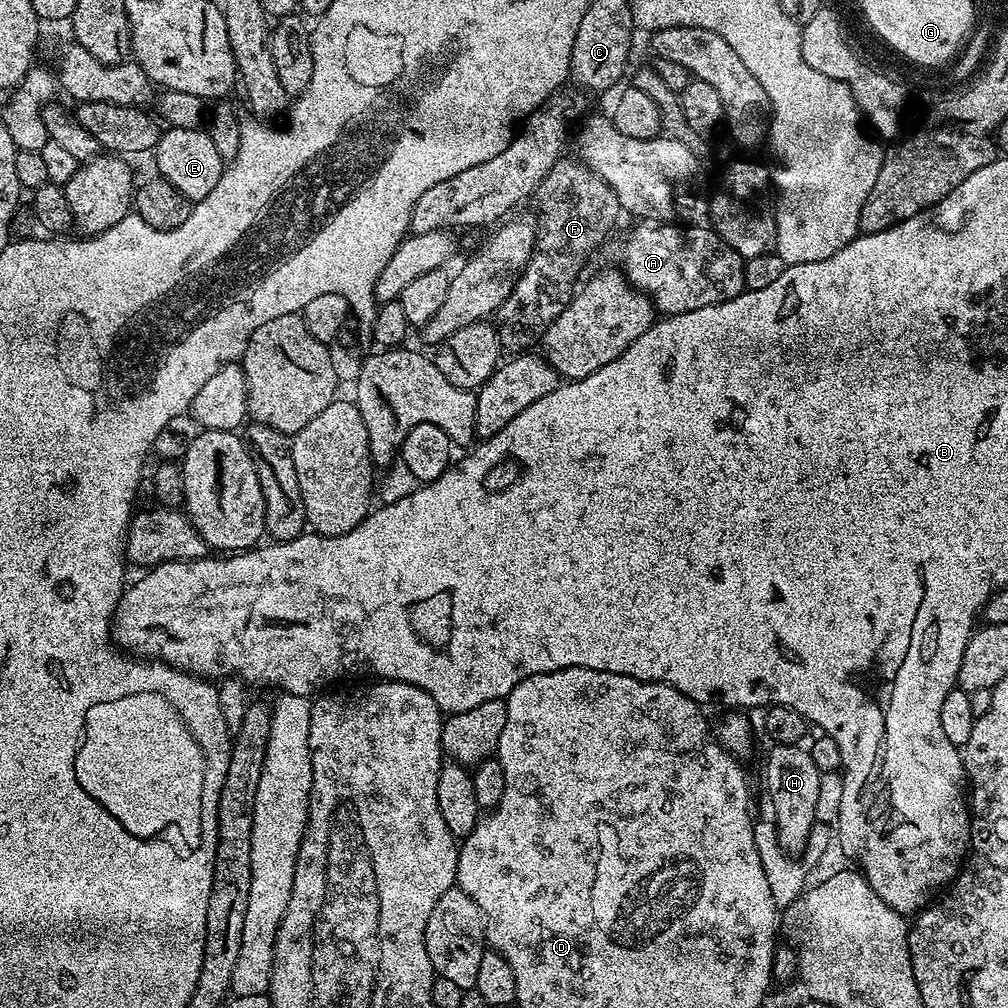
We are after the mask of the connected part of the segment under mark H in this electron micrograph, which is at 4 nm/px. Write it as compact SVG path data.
M778 744L771 750L773 752L768 756L768 765L764 768L764 784L768 787L768 800L772 803L770 816L775 823L782 850L791 856L799 857L807 846L811 827L817 822L818 786L822 773L818 770L818 766L814 766L814 758L810 758L807 747L800 744Z

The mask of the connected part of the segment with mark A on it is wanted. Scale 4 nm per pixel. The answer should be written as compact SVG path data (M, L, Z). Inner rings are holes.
M636 222L632 229L624 236L624 241L620 244L620 261L618 267L623 272L625 278L640 292L644 293L652 301L652 307L657 313L664 316L673 316L674 314L686 314L690 310L702 310L702 306L714 306L727 300L732 300L745 291L744 287L744 257L734 251L728 243L721 238L711 227L705 226L685 226L680 222Z

